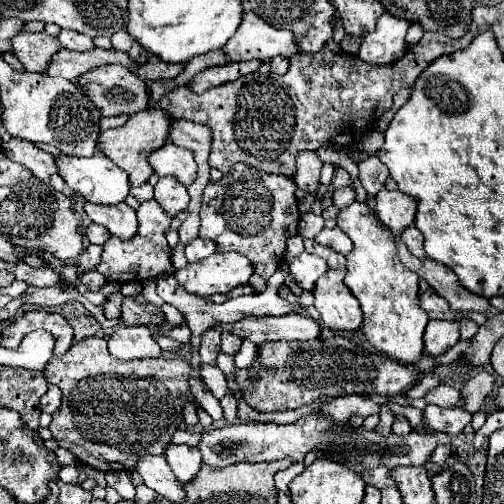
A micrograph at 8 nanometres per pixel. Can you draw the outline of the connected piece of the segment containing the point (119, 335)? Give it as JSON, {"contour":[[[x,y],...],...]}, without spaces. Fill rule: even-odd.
{"contour":[[[119,327],[109,337],[109,353],[115,359],[151,359],[161,357],[161,349],[147,327]]]}

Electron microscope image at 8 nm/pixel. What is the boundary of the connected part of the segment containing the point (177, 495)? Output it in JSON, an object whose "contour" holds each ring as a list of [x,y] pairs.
{"contour":[[[145,455],[143,459],[139,459],[135,471],[141,475],[143,483],[149,489],[169,499],[171,503],[181,503],[185,499],[183,485],[177,483],[177,478],[167,467],[167,461],[163,459],[163,455]]]}

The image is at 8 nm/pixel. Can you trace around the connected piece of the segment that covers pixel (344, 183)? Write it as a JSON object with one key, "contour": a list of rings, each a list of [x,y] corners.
{"contour":[[[337,167],[335,175],[333,175],[333,187],[335,187],[335,189],[339,189],[339,187],[351,187],[351,185],[353,185],[351,175],[349,175],[345,169]]]}

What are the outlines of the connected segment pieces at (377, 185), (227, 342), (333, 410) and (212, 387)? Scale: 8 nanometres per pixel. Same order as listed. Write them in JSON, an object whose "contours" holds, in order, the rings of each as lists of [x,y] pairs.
{"contours":[[[[375,155],[359,163],[359,181],[371,197],[375,197],[383,189],[387,177],[389,177],[387,167]]],[[[221,333],[221,351],[227,355],[235,355],[241,347],[241,337],[233,333]]],[[[345,395],[345,397],[331,399],[327,405],[321,407],[319,413],[333,417],[333,421],[337,421],[337,423],[345,423],[353,415],[369,417],[369,415],[373,415],[377,411],[379,411],[379,405],[373,403],[369,397],[363,397],[363,395]]],[[[201,363],[201,381],[207,385],[207,389],[217,397],[221,399],[223,395],[227,395],[227,379],[223,375],[223,371],[215,365],[209,365],[209,363]]]]}

